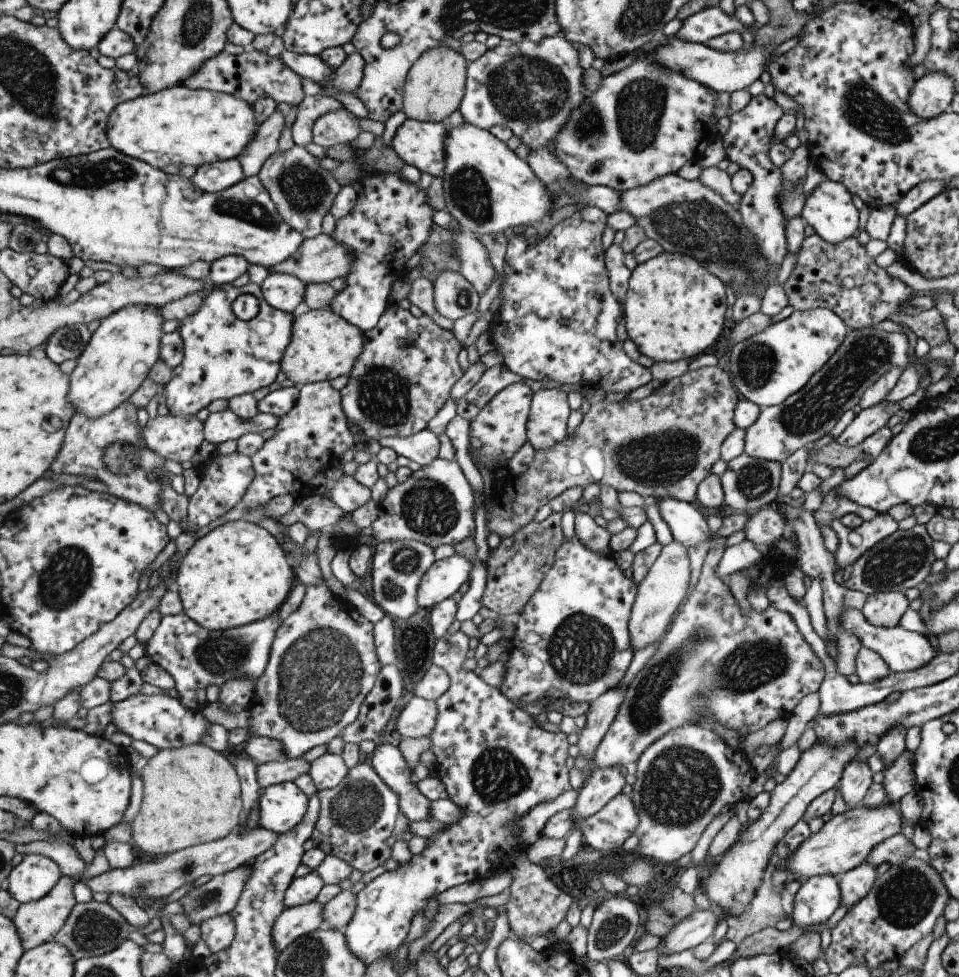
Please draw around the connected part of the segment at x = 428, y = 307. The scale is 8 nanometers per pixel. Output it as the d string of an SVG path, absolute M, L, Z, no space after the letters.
M421 276L411 281L411 290L406 298L411 305L416 305L423 314L431 316L439 326L452 331L455 328L455 322L439 314L439 310L435 308L433 294L435 294L433 283Z

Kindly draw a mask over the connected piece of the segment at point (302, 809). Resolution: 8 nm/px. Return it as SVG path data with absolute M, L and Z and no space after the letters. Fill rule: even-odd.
M295 782L269 786L260 798L261 827L279 835L298 827L310 805L310 798Z

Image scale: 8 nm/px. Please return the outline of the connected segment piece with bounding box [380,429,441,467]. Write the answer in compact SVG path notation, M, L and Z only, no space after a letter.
M423 430L409 437L390 437L380 441L381 447L389 447L419 465L428 466L439 456L439 438L431 430Z

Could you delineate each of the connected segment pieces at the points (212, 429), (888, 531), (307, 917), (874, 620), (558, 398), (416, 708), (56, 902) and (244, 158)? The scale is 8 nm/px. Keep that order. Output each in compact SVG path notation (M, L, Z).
M229 408L223 412L216 412L208 416L204 422L206 428L206 440L215 445L227 440L239 441L239 438L250 433L265 432L275 429L280 418L270 413L260 413L253 420L243 420Z
M877 513L869 522L862 522L853 530L844 528L840 520L831 520L829 524L837 538L837 550L835 556L835 571L851 566L865 550L869 550L879 540L887 538L898 530L898 522L895 522L887 513Z
M314 901L297 907L287 907L273 928L275 948L281 953L301 936L309 935L324 926L325 905Z
M889 590L889 592L875 592L867 595L860 612L871 626L892 628L898 626L907 608L908 601L904 594Z
M554 385L537 386L531 400L530 422L526 424L527 442L533 450L547 450L561 442L568 431L567 418L571 410L566 394Z
M413 698L397 720L397 731L403 737L419 739L432 736L438 720L436 701Z
M64 875L45 898L21 903L14 922L26 950L54 941L78 904L75 898L76 884L77 881L71 880L71 876Z
M278 110L261 125L257 138L251 140L251 144L245 148L245 152L239 154L239 162L243 164L246 178L258 176L269 156L273 156L279 148L279 138L283 136L285 129L285 117Z

